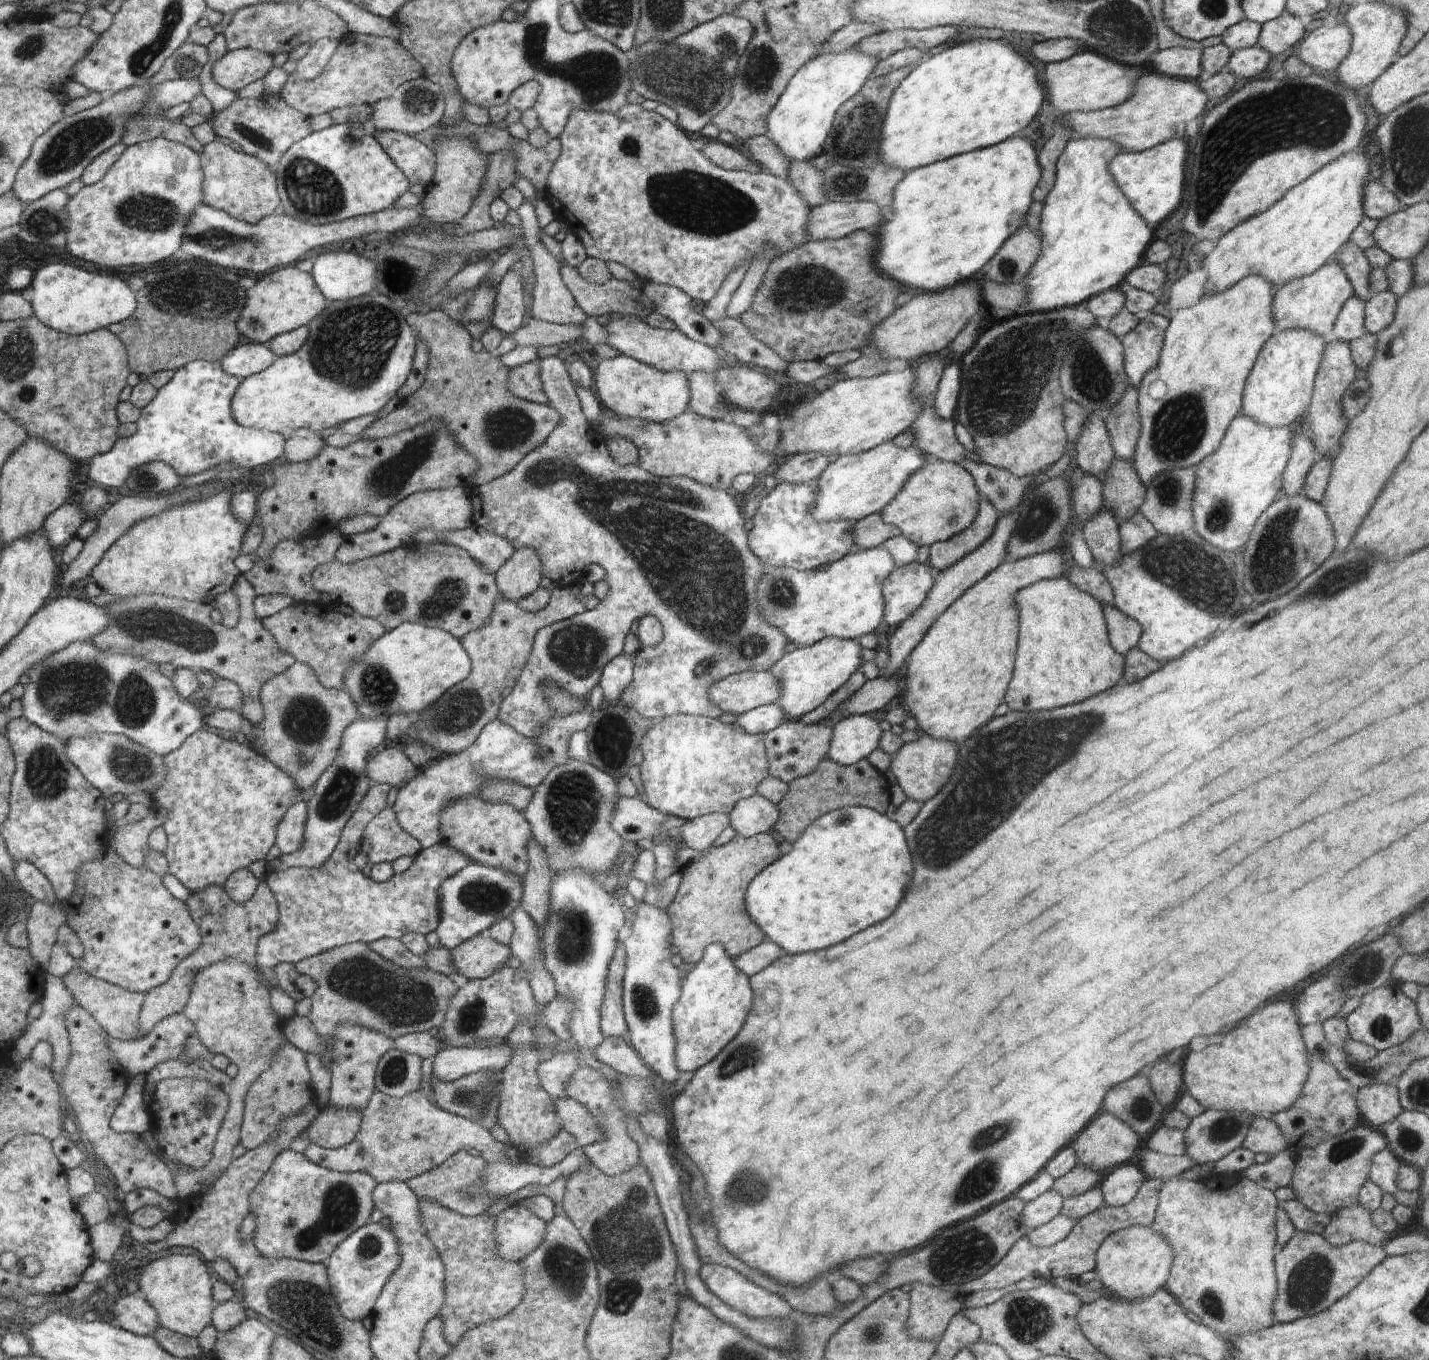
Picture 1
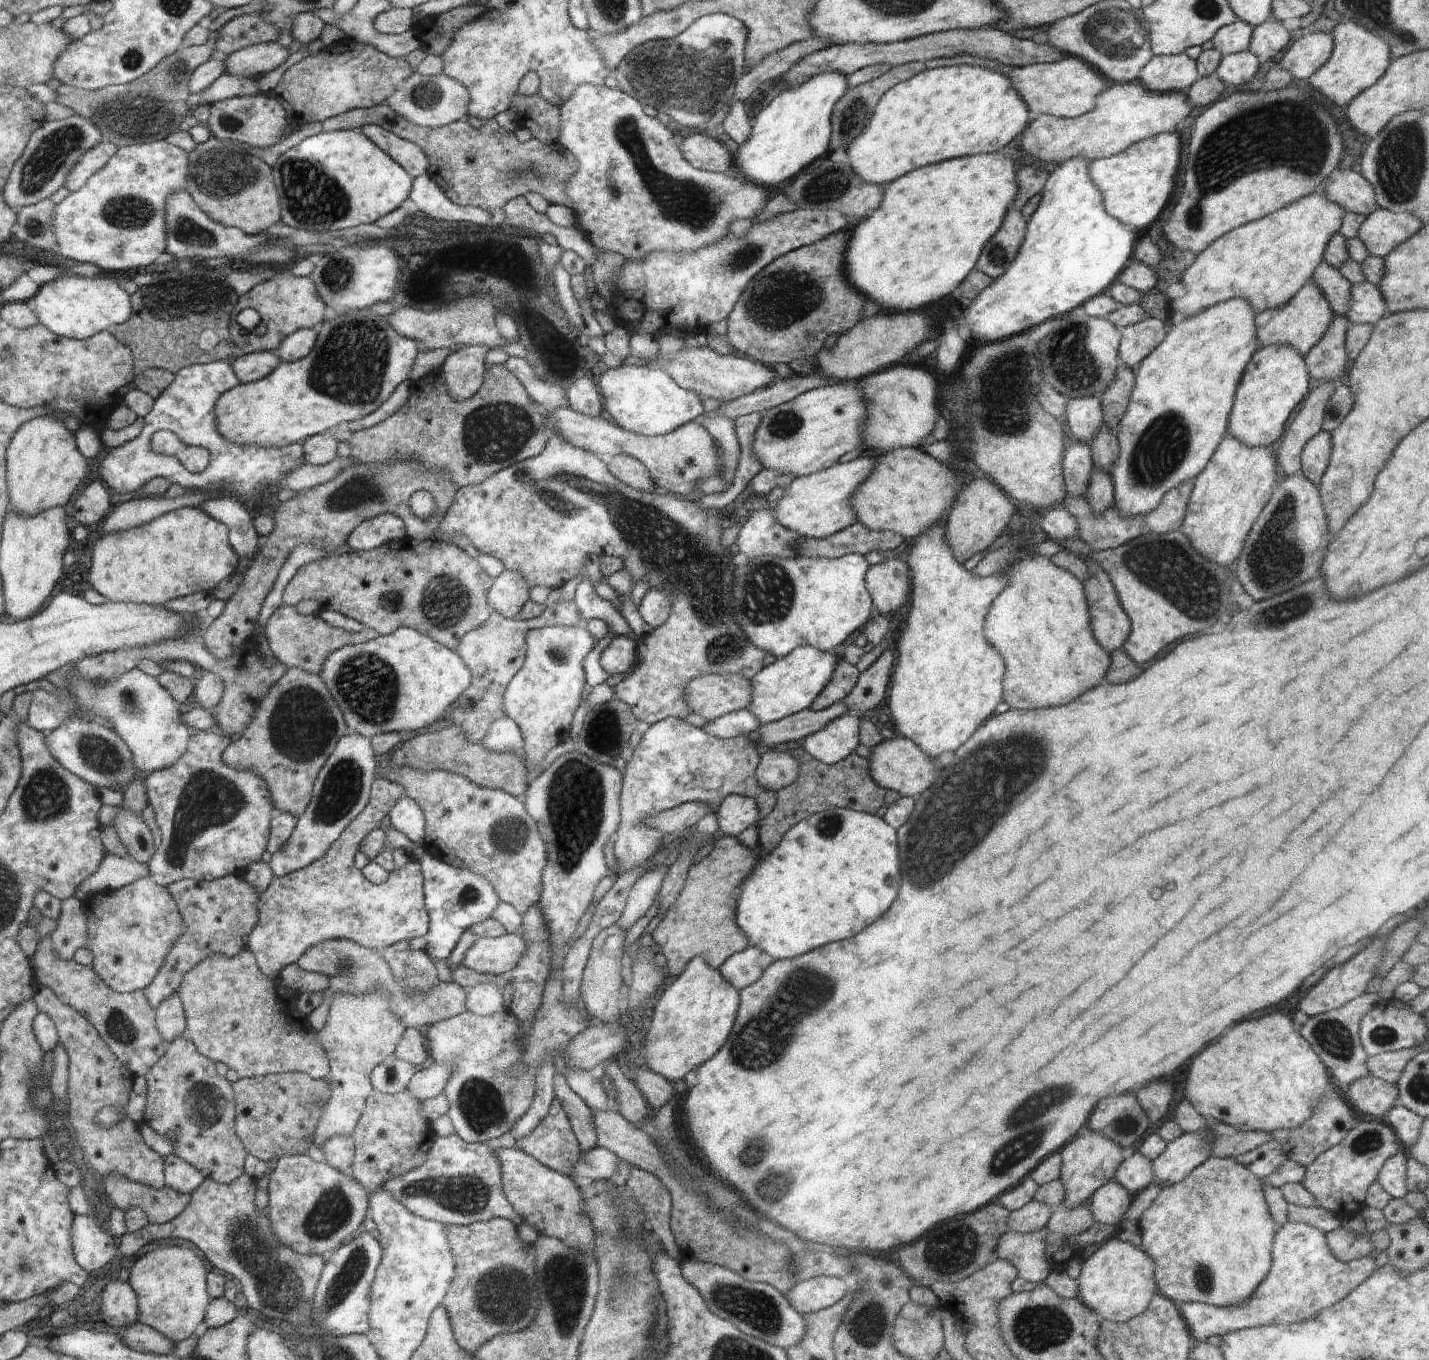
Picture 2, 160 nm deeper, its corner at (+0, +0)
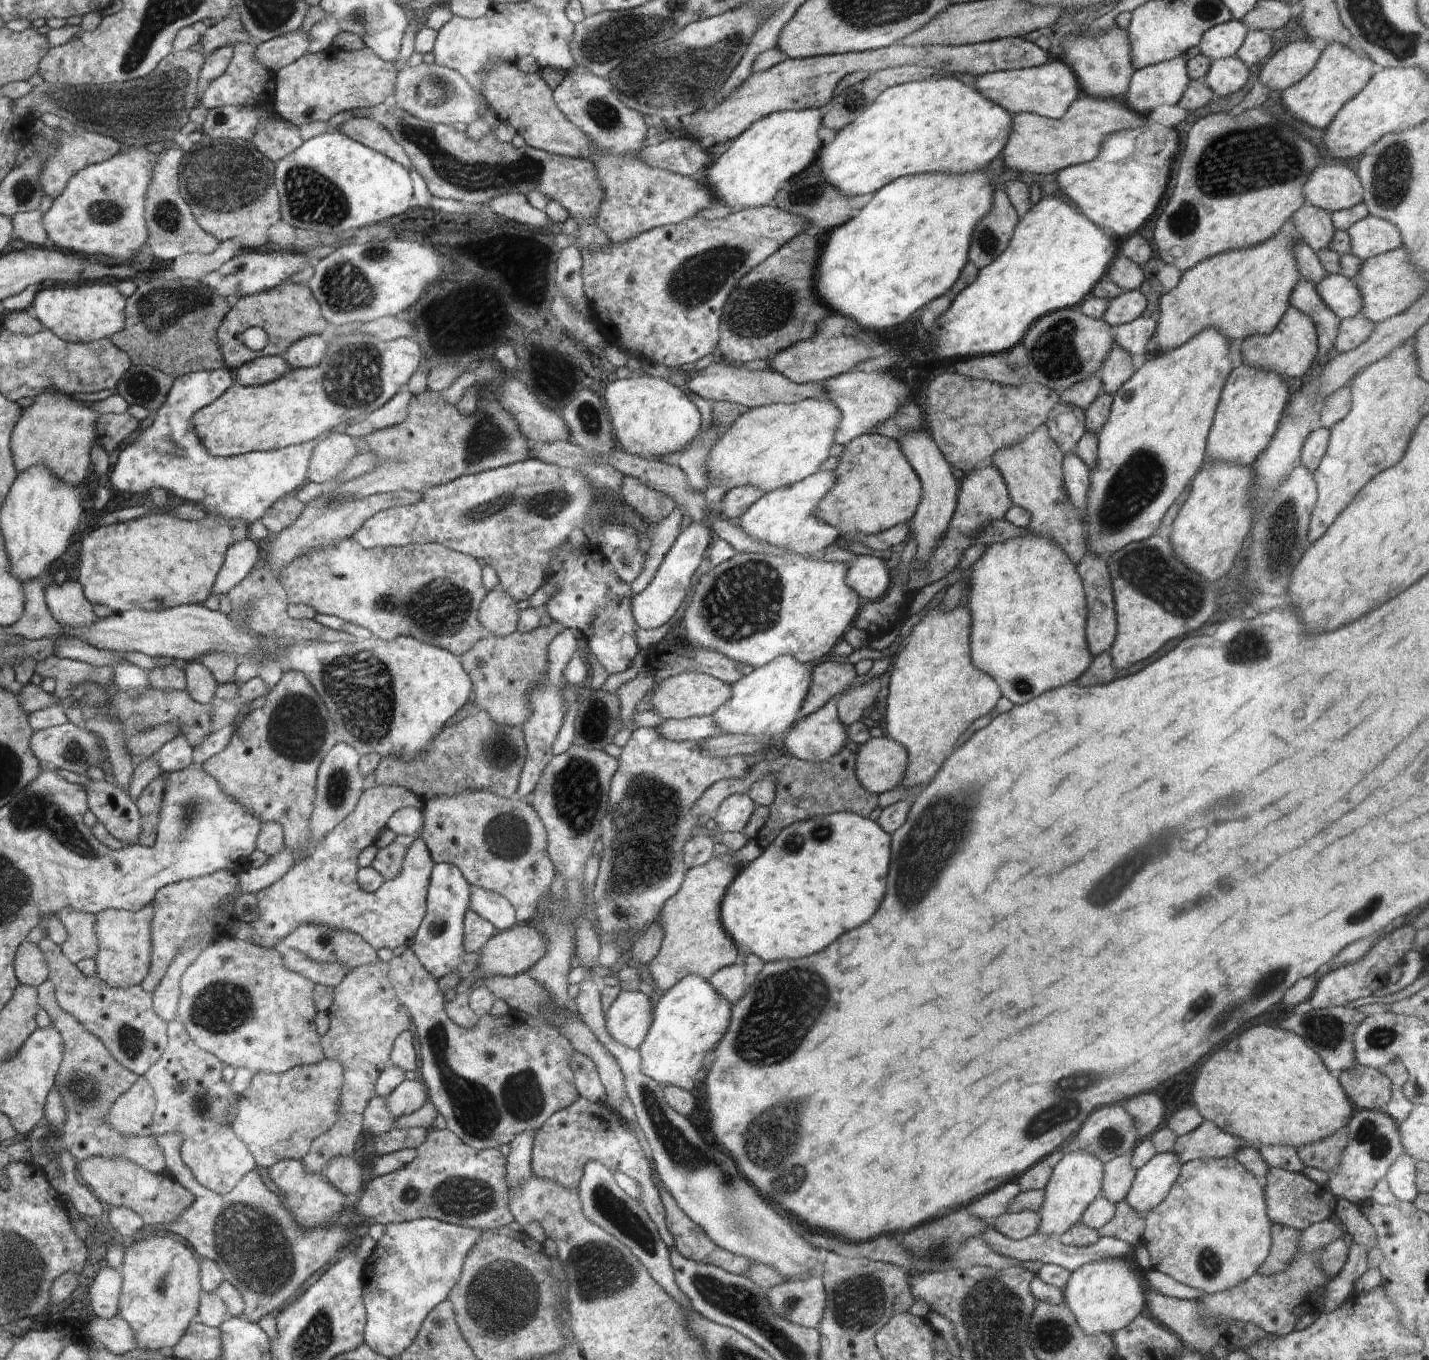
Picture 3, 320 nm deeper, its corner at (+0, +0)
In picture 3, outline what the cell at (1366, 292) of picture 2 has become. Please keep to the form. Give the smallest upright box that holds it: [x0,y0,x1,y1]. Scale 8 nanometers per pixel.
[1314,273,1360,320]

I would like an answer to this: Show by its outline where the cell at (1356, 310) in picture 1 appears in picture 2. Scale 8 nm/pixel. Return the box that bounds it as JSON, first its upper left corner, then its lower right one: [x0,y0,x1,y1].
[1309,260,1351,317]

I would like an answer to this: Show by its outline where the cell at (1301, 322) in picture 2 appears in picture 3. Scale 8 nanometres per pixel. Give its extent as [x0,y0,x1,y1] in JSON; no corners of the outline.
[1241,306,1318,383]

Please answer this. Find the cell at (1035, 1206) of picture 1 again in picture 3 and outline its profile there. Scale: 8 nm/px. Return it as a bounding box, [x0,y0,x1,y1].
[992,1211,1040,1241]

